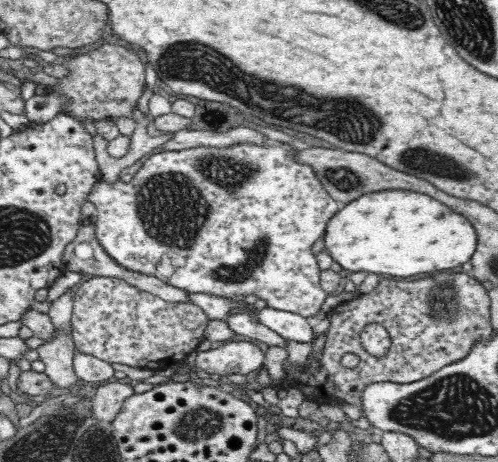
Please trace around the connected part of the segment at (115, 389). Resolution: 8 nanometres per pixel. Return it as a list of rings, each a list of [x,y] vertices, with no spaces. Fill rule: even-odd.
[[[109,380],[107,384],[99,386],[91,401],[92,414],[99,421],[111,423],[120,412],[124,400],[134,394],[130,384]]]

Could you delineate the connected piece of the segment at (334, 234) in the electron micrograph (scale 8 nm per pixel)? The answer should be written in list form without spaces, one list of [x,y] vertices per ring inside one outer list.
[[[382,190],[359,196],[330,218],[324,233],[326,250],[344,270],[366,270],[390,276],[414,276],[460,266],[471,260],[478,244],[476,229],[462,214],[456,214],[446,204],[440,204],[426,194],[408,190]]]

